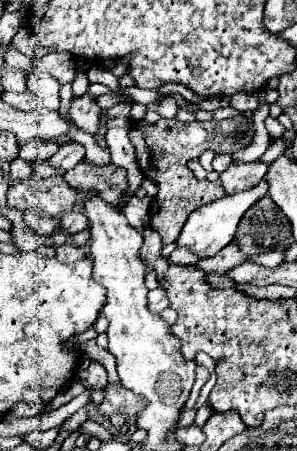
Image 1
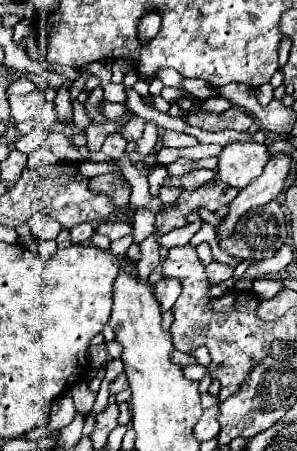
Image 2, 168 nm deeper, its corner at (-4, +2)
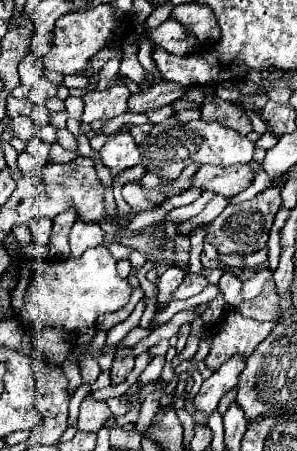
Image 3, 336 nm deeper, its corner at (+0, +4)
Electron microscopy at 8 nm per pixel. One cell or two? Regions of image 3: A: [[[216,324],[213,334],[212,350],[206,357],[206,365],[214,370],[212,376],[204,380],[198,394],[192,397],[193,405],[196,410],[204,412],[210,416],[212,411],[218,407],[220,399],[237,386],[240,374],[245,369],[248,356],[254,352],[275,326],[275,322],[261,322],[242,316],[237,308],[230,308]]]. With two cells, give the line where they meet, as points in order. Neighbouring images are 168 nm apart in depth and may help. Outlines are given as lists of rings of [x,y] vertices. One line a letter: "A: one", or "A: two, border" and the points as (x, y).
A: two, border (247, 357), (240, 354), (232, 355), (214, 370)

